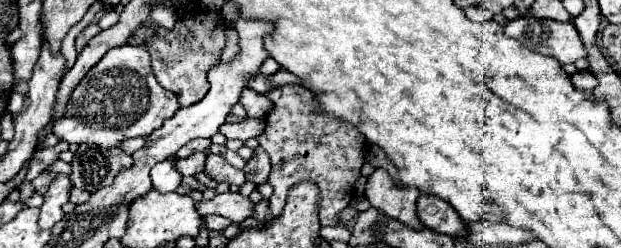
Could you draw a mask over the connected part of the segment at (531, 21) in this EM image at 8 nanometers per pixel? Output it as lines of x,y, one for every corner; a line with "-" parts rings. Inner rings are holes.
522,16
514,22
508,22
504,34
508,34
508,38
512,36
534,52
556,58
560,64
570,64
578,58
586,58
586,50
578,36
578,30
570,22

